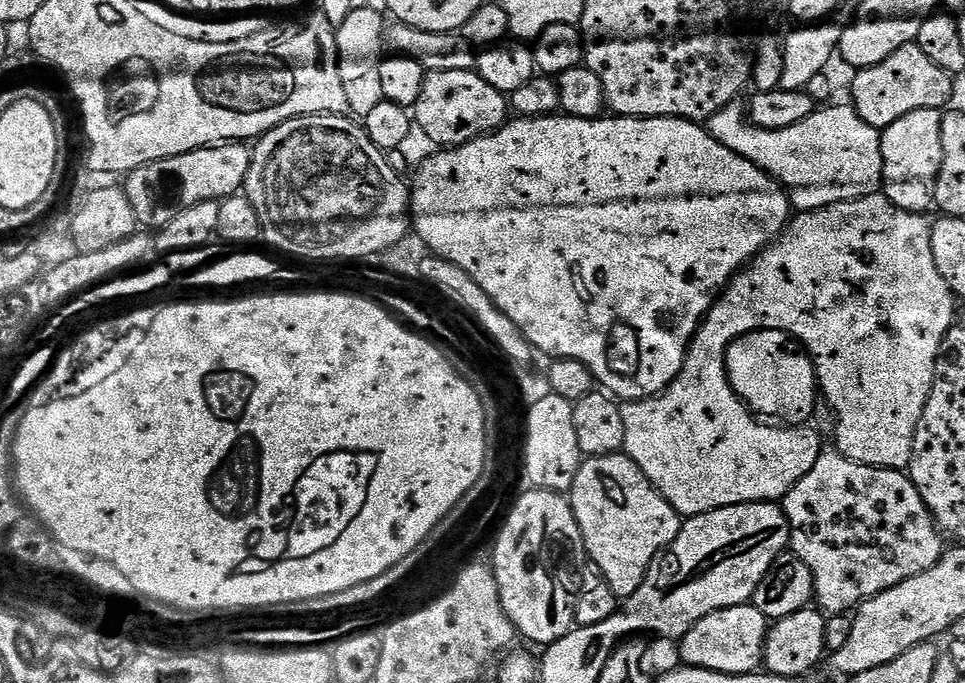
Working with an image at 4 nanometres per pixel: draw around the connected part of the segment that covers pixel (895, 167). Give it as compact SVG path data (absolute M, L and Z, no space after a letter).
M938 108L914 110L914 114L906 114L906 118L898 118L880 133L882 142L882 174L884 183L882 195L895 206L907 212L927 213L936 203L936 183L942 170L942 118L944 112Z

